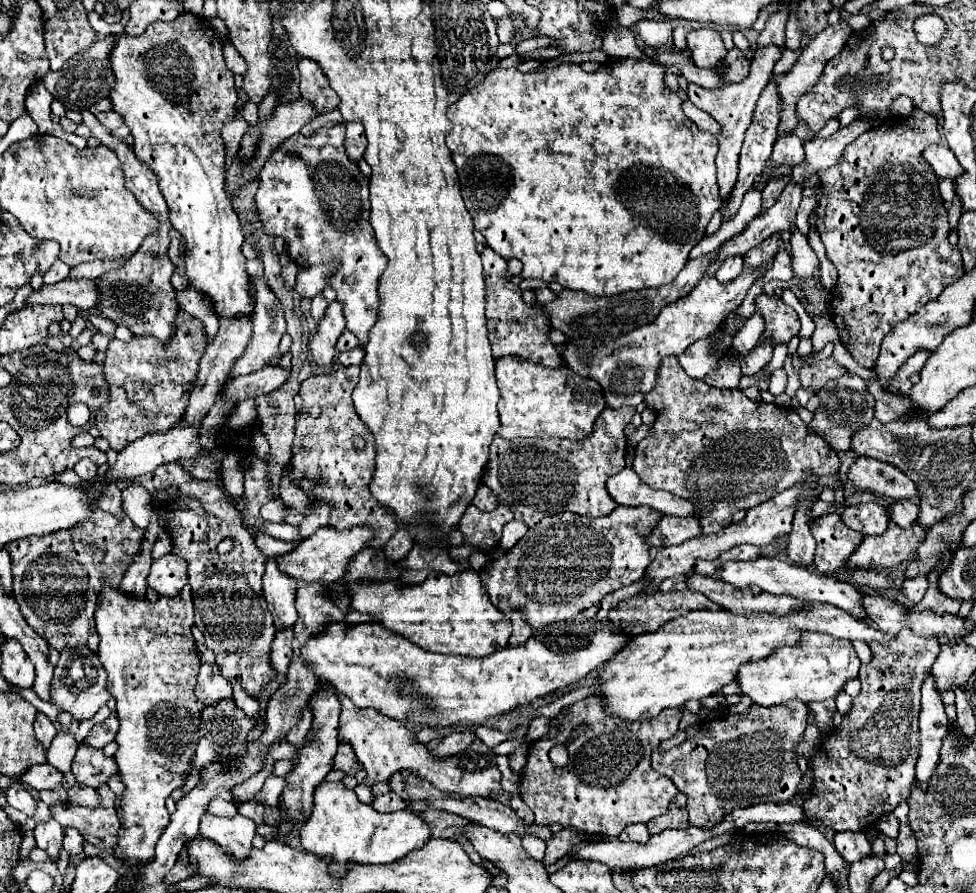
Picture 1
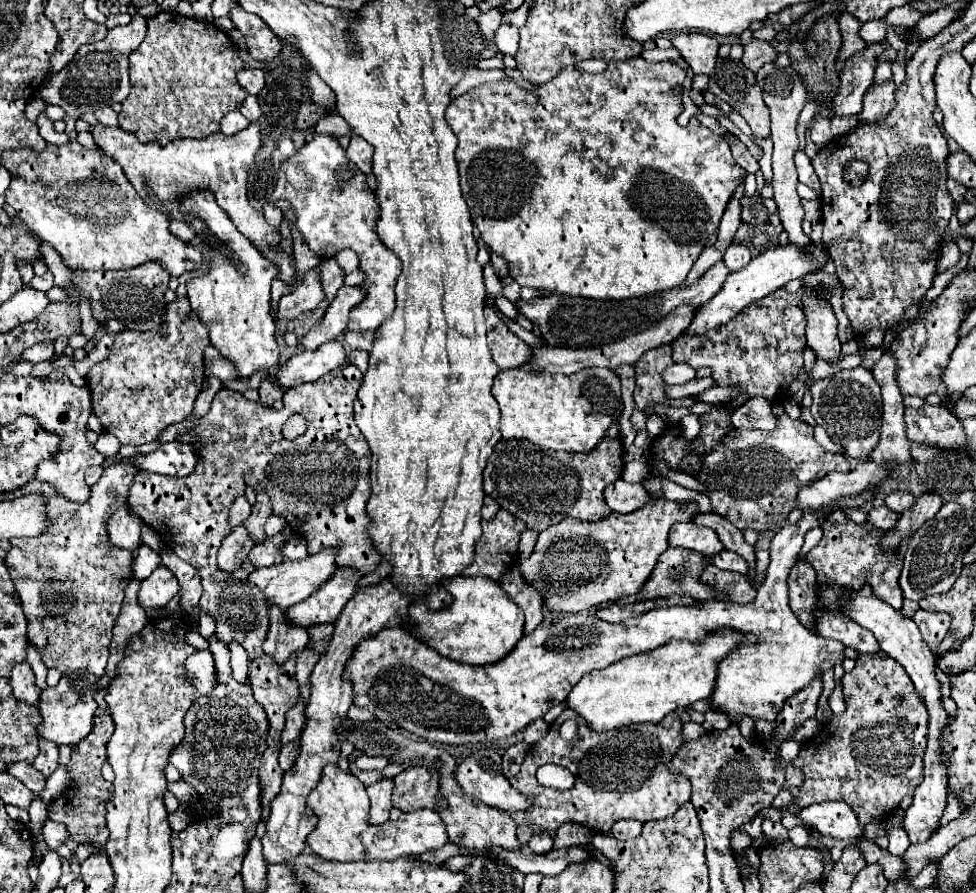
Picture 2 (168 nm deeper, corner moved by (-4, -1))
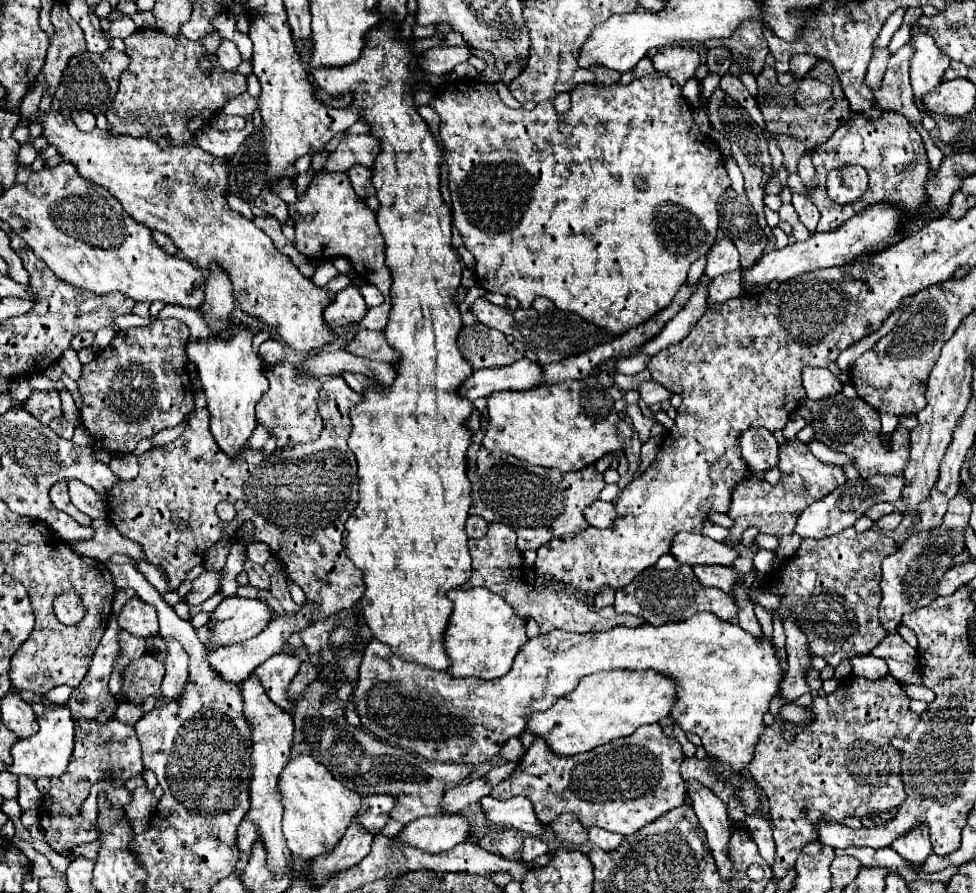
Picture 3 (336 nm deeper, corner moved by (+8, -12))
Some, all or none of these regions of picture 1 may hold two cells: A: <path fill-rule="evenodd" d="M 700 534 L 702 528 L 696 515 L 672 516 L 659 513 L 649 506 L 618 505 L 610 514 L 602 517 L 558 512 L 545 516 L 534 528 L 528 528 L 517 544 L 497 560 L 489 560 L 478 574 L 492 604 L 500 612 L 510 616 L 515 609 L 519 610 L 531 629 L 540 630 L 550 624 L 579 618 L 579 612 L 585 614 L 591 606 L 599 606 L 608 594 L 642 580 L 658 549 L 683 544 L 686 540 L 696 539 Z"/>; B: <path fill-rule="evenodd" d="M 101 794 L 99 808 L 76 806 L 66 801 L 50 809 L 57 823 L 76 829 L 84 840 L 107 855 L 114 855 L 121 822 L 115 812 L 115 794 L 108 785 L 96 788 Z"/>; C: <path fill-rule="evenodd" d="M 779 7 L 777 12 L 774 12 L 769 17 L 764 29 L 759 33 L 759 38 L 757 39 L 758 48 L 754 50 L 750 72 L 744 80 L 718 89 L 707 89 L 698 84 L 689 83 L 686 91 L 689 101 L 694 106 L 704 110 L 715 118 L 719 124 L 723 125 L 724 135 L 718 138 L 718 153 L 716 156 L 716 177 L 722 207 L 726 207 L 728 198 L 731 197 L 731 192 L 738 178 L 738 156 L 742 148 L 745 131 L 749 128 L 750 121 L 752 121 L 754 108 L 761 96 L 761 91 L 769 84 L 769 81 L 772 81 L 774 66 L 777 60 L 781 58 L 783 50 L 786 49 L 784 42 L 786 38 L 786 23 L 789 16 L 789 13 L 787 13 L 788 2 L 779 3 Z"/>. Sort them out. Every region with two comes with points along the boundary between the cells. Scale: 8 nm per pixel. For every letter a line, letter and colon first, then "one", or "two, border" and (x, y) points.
A: two, border (662, 514), (645, 536), (648, 545), (658, 548)
B: one
C: two, border (784, 46), (776, 46), (773, 43), (769, 43), (766, 46), (758, 47)

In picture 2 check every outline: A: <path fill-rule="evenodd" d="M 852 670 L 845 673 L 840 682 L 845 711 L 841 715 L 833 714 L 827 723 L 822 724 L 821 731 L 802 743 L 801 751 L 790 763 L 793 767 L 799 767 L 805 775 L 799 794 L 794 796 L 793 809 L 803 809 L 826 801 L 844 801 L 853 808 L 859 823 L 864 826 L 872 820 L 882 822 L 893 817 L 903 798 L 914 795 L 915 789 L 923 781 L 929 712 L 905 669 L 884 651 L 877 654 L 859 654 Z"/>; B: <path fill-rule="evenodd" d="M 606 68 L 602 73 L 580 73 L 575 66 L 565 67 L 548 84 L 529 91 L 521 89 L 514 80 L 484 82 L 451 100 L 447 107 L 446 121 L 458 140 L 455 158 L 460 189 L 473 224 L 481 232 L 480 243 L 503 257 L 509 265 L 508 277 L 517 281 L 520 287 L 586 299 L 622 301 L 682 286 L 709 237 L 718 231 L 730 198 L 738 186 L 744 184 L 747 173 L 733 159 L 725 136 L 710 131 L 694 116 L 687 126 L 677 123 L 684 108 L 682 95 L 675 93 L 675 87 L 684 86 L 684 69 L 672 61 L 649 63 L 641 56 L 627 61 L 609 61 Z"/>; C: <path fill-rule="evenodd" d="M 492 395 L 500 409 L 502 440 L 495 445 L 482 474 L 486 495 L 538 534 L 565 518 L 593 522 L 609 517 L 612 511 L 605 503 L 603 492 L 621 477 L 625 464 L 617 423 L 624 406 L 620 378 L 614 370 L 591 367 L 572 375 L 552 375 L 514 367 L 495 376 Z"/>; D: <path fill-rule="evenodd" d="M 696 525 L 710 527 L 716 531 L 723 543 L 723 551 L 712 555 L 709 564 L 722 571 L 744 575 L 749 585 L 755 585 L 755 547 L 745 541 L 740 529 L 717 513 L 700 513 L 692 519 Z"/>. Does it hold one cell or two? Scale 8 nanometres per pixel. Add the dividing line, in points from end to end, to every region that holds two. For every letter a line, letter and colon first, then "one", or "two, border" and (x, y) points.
A: one
B: one
C: two, border (616, 423), (588, 452), (543, 449), (526, 439), (502, 440)
D: two, border (723, 548), (738, 553), (744, 559), (747, 563), (745, 575)

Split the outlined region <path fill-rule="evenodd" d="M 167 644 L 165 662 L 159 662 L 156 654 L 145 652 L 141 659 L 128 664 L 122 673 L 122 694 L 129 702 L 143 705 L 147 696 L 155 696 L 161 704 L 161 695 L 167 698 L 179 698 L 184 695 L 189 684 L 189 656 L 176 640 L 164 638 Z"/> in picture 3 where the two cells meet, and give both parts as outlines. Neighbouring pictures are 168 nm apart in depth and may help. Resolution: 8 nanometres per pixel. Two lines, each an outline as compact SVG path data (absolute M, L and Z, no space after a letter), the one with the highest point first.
M164 638L167 644L166 672L161 683L161 692L167 698L179 698L184 695L189 684L189 656L176 640Z
M145 652L141 659L128 664L122 673L122 694L129 702L143 705L147 696L155 696L157 703L161 704L161 683L166 672L165 663L157 660L156 654Z

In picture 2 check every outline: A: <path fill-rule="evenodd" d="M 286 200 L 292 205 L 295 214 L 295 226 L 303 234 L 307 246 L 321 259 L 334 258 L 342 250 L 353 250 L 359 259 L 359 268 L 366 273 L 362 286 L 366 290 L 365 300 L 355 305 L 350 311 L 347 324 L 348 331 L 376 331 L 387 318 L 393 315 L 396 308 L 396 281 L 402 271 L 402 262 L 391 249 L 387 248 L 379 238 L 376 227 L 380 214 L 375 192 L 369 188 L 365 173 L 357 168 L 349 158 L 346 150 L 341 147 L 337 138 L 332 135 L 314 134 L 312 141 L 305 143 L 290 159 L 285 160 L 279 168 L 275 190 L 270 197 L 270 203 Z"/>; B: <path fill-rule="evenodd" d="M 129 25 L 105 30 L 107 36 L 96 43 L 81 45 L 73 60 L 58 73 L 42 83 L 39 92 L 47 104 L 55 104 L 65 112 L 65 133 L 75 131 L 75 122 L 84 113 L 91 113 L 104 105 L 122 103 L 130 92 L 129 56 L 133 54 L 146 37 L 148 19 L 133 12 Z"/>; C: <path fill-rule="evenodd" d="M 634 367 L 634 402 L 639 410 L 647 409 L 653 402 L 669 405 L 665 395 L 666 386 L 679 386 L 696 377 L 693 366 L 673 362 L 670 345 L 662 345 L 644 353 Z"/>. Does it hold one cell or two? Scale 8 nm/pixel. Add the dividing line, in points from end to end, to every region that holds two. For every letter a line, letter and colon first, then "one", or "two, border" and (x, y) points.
A: one
B: one
C: two, border (673, 363), (661, 372), (662, 380), (666, 385)

